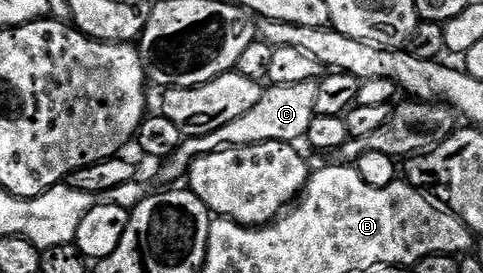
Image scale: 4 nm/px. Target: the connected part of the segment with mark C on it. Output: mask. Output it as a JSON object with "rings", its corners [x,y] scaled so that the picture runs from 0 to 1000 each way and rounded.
{"rings":[[[615,300],[613,308],[573,308],[547,319],[540,374],[516,403],[516,418],[499,418],[499,432],[482,432],[474,462],[458,462],[458,476],[441,476],[422,498],[391,498],[381,509],[356,571],[335,590],[337,645],[354,667],[371,667],[385,648],[400,590],[412,571],[445,557],[453,542],[489,542],[509,527],[538,527],[540,520],[619,520],[629,509],[640,476],[640,447],[648,447],[652,392],[656,388],[656,304]]]}

